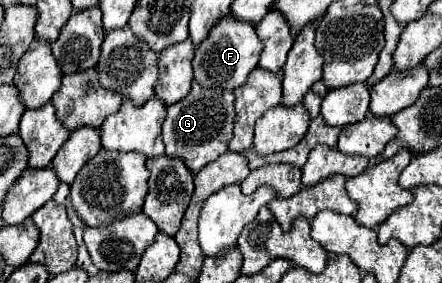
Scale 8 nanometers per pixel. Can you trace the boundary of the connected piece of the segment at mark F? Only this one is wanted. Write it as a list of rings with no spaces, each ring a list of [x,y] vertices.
[[[225,16],[211,28],[207,40],[203,40],[201,46],[195,50],[195,58],[193,58],[195,82],[205,88],[219,88],[233,92],[237,86],[241,86],[247,80],[247,74],[257,66],[261,50],[263,46],[255,34],[255,28],[249,22],[241,22],[241,20],[233,20],[233,16]]]

